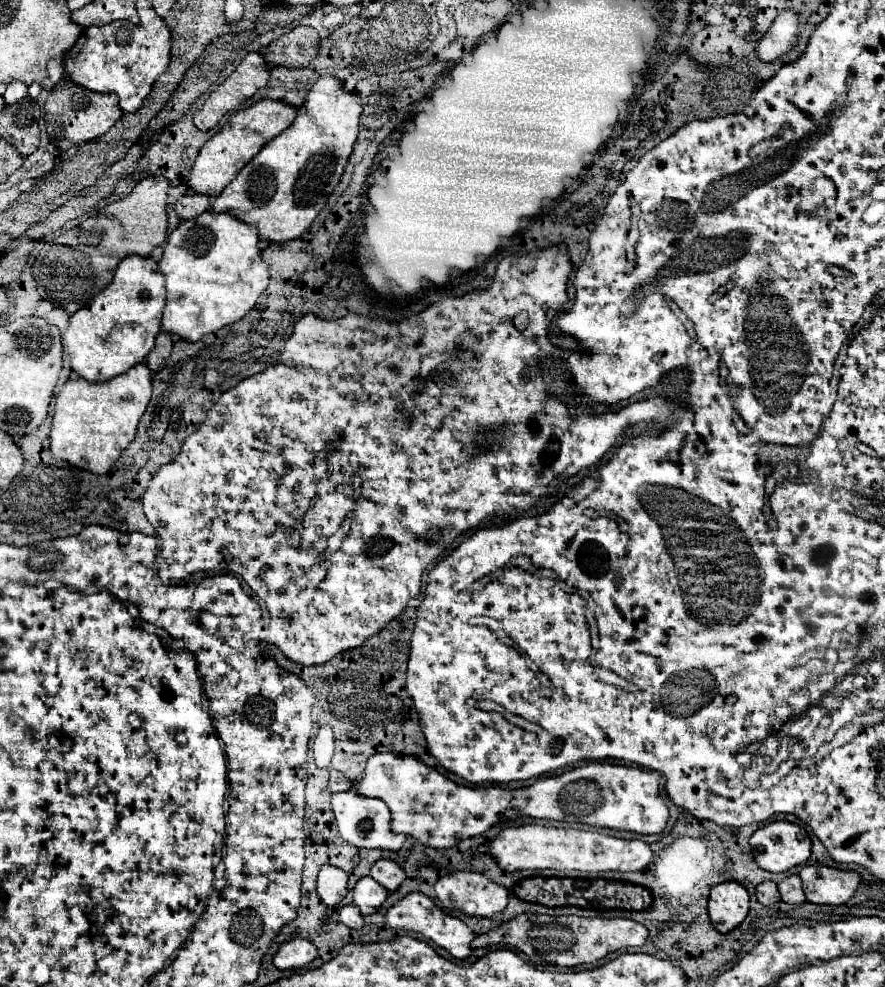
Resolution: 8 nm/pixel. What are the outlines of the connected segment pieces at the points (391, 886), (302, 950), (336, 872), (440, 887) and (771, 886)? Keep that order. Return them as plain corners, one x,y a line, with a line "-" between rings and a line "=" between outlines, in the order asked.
381,858
381,860
377,860
377,862
373,864
371,876
373,876
379,884
383,884
387,890
391,890
391,892
397,890
397,888
403,884
403,880
405,880
403,868
401,868
397,862
385,860
385,858
=
293,938
281,944
281,948
277,950
273,964
279,970
287,970
287,968
303,968
305,964
313,962
317,956
317,948
311,940
307,938
=
323,866
317,876
317,892
325,906
337,908
347,894
347,874
337,866
=
451,872
437,880
435,894
445,908
467,916
493,916
505,910
509,890
479,872
=
767,880
767,882
761,882
757,888
755,888
755,896
761,904
765,906
771,906
771,904
777,904
781,898
779,898
779,890
777,890
777,884

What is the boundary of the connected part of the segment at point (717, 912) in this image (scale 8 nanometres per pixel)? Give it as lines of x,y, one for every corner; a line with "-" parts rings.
739,882
717,884
709,894
709,918
719,932
731,932
749,914
749,892

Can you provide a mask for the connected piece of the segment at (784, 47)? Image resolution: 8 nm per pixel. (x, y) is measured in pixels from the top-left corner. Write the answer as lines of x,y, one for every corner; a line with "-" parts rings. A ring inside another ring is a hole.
785,10
777,16
773,26
761,38
757,56
761,60
775,60
783,56
797,42
797,14
793,10

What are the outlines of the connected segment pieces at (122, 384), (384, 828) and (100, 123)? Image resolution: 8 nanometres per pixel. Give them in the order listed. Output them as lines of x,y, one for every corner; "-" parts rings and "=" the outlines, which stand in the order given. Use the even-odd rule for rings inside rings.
145,364
107,382
69,378
57,394
51,422
51,454
93,474
107,474
135,436
137,424
151,400
151,372
=
355,790
337,792
331,796
333,814
339,826
339,834
357,848
383,848
383,850
401,850
405,842
405,834
395,834
391,830
391,812
387,804
379,798
367,798
357,794
=
59,80
55,88
49,92
45,102
45,122
47,132
53,142
57,140
71,140
73,144
85,144
101,134
105,134
119,118
123,110
119,108
117,94
101,94
91,92
79,84
73,84
69,80

